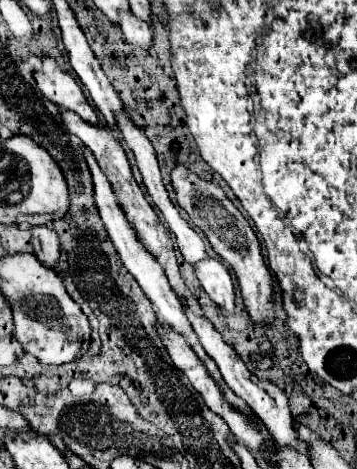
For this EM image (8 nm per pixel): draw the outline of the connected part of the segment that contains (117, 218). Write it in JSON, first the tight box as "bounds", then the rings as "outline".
{"bounds":[84,147,252,413],"outline":[[[84,147],[84,157],[86,157],[88,169],[90,169],[90,173],[92,173],[94,203],[96,203],[96,207],[98,207],[98,211],[100,211],[100,217],[102,217],[102,221],[104,221],[104,227],[108,229],[108,237],[110,237],[112,243],[116,245],[116,249],[118,249],[118,253],[120,253],[120,259],[124,259],[126,269],[136,277],[138,285],[142,287],[142,291],[144,291],[146,297],[150,299],[150,303],[152,303],[156,315],[158,315],[158,317],[164,317],[164,321],[168,321],[168,325],[172,325],[172,329],[176,329],[178,333],[184,333],[184,337],[188,337],[188,341],[192,341],[196,353],[200,353],[200,359],[204,361],[204,365],[208,367],[208,371],[212,373],[212,377],[218,381],[218,385],[220,385],[220,389],[222,389],[226,401],[228,401],[230,405],[236,405],[236,409],[240,409],[242,413],[252,413],[252,411],[248,409],[248,405],[244,405],[244,401],[240,401],[240,397],[236,397],[236,395],[232,393],[232,389],[228,389],[228,387],[224,385],[224,381],[220,381],[220,373],[218,373],[216,363],[204,353],[204,349],[200,349],[200,341],[196,341],[196,333],[192,333],[192,327],[188,325],[188,319],[184,317],[184,311],[180,309],[178,295],[172,291],[172,287],[170,287],[170,283],[168,283],[168,279],[166,279],[166,275],[164,275],[162,265],[156,261],[156,257],[154,257],[154,255],[142,245],[142,241],[136,237],[136,229],[134,229],[132,223],[126,219],[126,213],[124,213],[124,209],[120,207],[118,197],[116,197],[116,193],[114,193],[114,189],[112,189],[112,185],[110,185],[106,173],[100,169],[98,161],[94,159],[94,155],[92,155],[86,147]]]}

